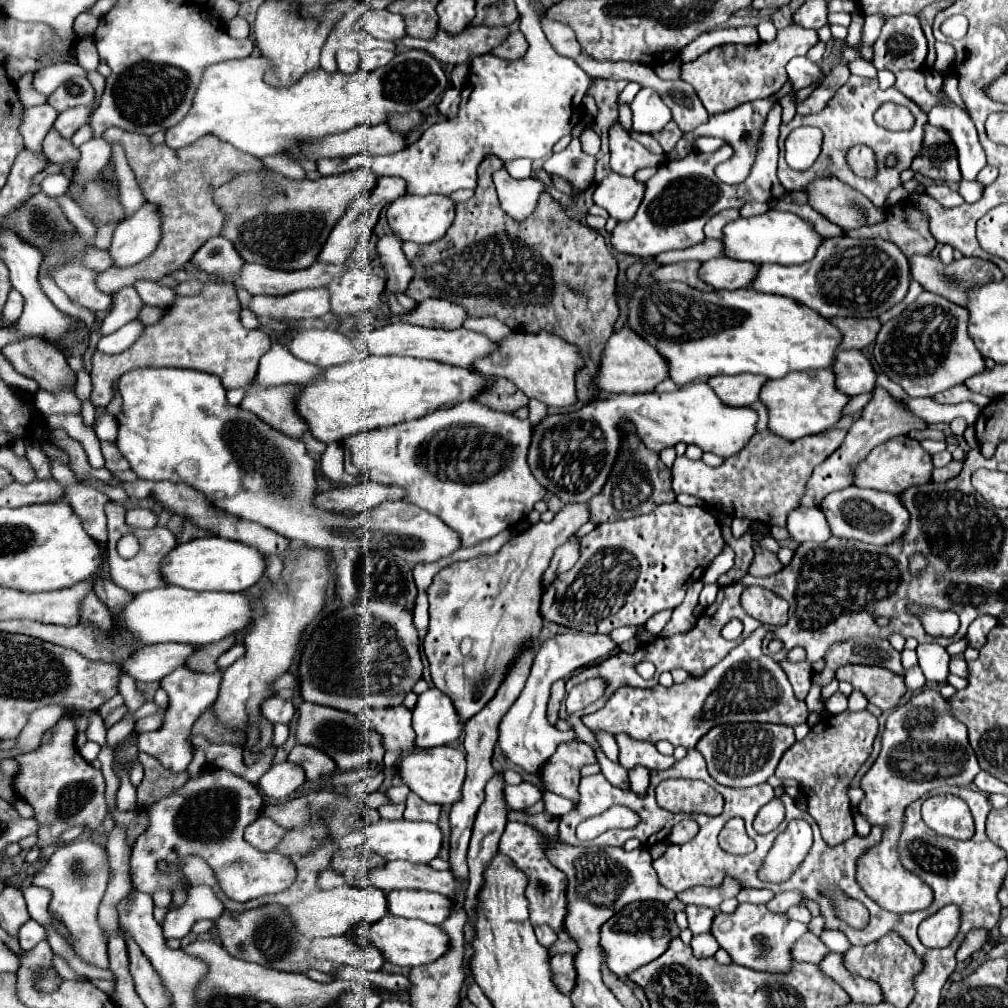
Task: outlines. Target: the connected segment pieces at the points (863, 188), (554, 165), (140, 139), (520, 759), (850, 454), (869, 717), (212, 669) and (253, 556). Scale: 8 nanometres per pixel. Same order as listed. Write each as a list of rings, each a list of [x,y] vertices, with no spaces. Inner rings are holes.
[[[852,75],[848,79],[846,85],[842,85],[838,89],[838,93],[834,95],[834,99],[816,115],[796,115],[790,123],[782,123],[780,125],[780,137],[778,137],[778,147],[780,147],[780,161],[778,161],[778,179],[780,183],[788,189],[788,191],[806,191],[806,187],[814,181],[814,179],[826,179],[826,177],[836,177],[840,179],[842,183],[846,183],[848,187],[852,187],[854,191],[860,191],[862,195],[866,195],[874,205],[880,205],[886,201],[886,195],[888,191],[892,191],[894,187],[900,185],[900,173],[904,169],[908,169],[912,165],[912,159],[920,153],[920,147],[922,147],[922,139],[924,139],[924,127],[928,123],[928,117],[926,113],[920,111],[920,107],[916,107],[916,103],[912,103],[912,99],[908,99],[906,95],[898,93],[894,87],[882,91],[878,87],[878,79],[866,79],[866,77],[856,77]],[[884,101],[892,101],[892,103],[900,103],[904,107],[908,107],[914,117],[916,117],[916,125],[912,131],[906,131],[906,133],[892,133],[888,129],[882,129],[876,125],[874,121],[874,113],[876,109],[884,103]],[[800,125],[810,125],[810,127],[818,127],[822,129],[824,133],[824,149],[822,149],[822,155],[820,159],[816,161],[816,165],[808,171],[794,171],[786,165],[784,161],[784,139],[788,137],[788,133],[794,129],[794,127],[800,127]],[[854,145],[868,145],[874,155],[876,155],[876,175],[872,179],[864,179],[864,177],[858,177],[856,173],[852,173],[852,167],[848,165],[846,161],[846,155],[850,151],[850,147]],[[888,153],[896,153],[898,155],[898,165],[888,169],[884,167],[884,157]]]
[[[572,139],[570,145],[562,153],[552,155],[544,163],[544,169],[546,169],[546,173],[556,173],[566,179],[576,179],[576,177],[582,177],[584,169],[592,169],[594,161],[596,161],[594,157],[588,157],[582,151],[580,139]]]
[[[112,127],[104,131],[104,139],[108,143],[120,143],[126,151],[126,159],[136,175],[136,181],[146,197],[146,201],[154,203],[162,211],[162,241],[158,249],[144,261],[132,267],[110,267],[108,271],[98,275],[98,289],[106,293],[114,293],[120,287],[134,285],[140,279],[160,281],[164,275],[182,269],[184,263],[192,259],[192,255],[210,239],[220,235],[224,225],[224,213],[214,205],[212,193],[216,187],[228,181],[228,177],[236,177],[244,171],[266,169],[260,159],[252,159],[252,155],[244,155],[236,151],[232,145],[222,143],[220,139],[206,135],[196,143],[184,149],[170,149],[168,145],[152,145],[148,135],[136,135],[130,131],[120,131]]]
[[[569,629],[562,635],[556,635],[554,639],[548,639],[548,641],[542,643],[540,651],[536,653],[534,667],[532,667],[532,673],[528,677],[528,683],[526,683],[524,691],[520,693],[520,697],[516,699],[516,703],[510,707],[510,711],[504,715],[504,719],[500,723],[498,741],[500,741],[502,751],[508,755],[508,759],[512,759],[528,775],[538,779],[540,777],[540,767],[554,755],[556,747],[562,741],[580,741],[576,733],[566,735],[566,733],[558,731],[556,727],[552,727],[548,723],[546,703],[548,703],[550,687],[552,687],[554,681],[570,677],[576,669],[592,665],[600,659],[606,659],[616,647],[618,647],[618,643],[612,641],[610,635],[584,633],[583,631],[576,631],[576,629]]]
[[[876,387],[874,389],[874,399],[866,405],[866,409],[862,411],[862,417],[850,427],[844,443],[838,447],[836,453],[832,453],[824,463],[820,463],[820,467],[816,467],[816,471],[812,473],[812,479],[808,479],[808,487],[804,489],[800,505],[820,507],[822,499],[828,493],[854,485],[852,475],[854,475],[856,465],[862,463],[876,445],[886,443],[888,439],[894,439],[896,435],[908,435],[914,429],[926,429],[926,427],[928,427],[928,423],[924,419],[916,417],[900,401],[892,399],[892,395],[888,395],[888,391],[884,391],[884,387]]]
[[[846,709],[844,713],[818,721],[810,729],[806,739],[796,741],[782,755],[776,767],[778,779],[798,781],[800,789],[808,795],[808,813],[816,819],[822,831],[822,839],[828,843],[828,847],[840,845],[856,833],[846,789],[856,771],[860,769],[860,765],[872,753],[872,743],[876,733],[878,733],[878,719],[872,713],[868,713],[868,709],[862,711]]]
[[[230,635],[230,637],[226,637],[226,639],[218,641],[218,643],[204,645],[204,647],[200,647],[200,649],[188,659],[186,667],[192,669],[192,671],[196,671],[196,673],[216,673],[216,671],[218,671],[218,665],[216,665],[218,657],[220,657],[222,653],[226,653],[234,643],[236,643],[236,637]]]
[[[204,537],[180,543],[162,561],[162,575],[170,585],[194,591],[246,591],[256,585],[266,571],[266,557],[252,545],[222,537]]]

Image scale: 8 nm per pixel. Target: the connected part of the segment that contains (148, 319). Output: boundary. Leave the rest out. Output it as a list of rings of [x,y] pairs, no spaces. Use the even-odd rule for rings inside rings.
[[[145,305],[141,309],[137,319],[140,319],[145,325],[152,325],[157,323],[163,317],[166,310],[167,307],[151,307]]]

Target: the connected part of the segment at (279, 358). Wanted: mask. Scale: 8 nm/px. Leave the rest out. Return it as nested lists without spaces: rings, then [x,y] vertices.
[[[280,337],[272,341],[272,347],[266,355],[260,359],[258,375],[252,385],[282,385],[282,383],[298,383],[298,385],[310,385],[320,379],[324,373],[322,367],[316,367],[312,363],[304,363],[302,359],[296,359],[288,351],[288,339]]]

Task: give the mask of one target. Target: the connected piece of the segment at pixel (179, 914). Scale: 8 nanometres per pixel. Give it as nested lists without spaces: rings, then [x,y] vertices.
[[[192,887],[188,891],[188,899],[180,909],[170,909],[166,915],[166,921],[162,923],[162,931],[166,939],[172,937],[186,937],[192,929],[192,925],[200,919],[212,919],[216,921],[224,911],[224,905],[220,905],[220,899],[214,895],[210,887]]]

